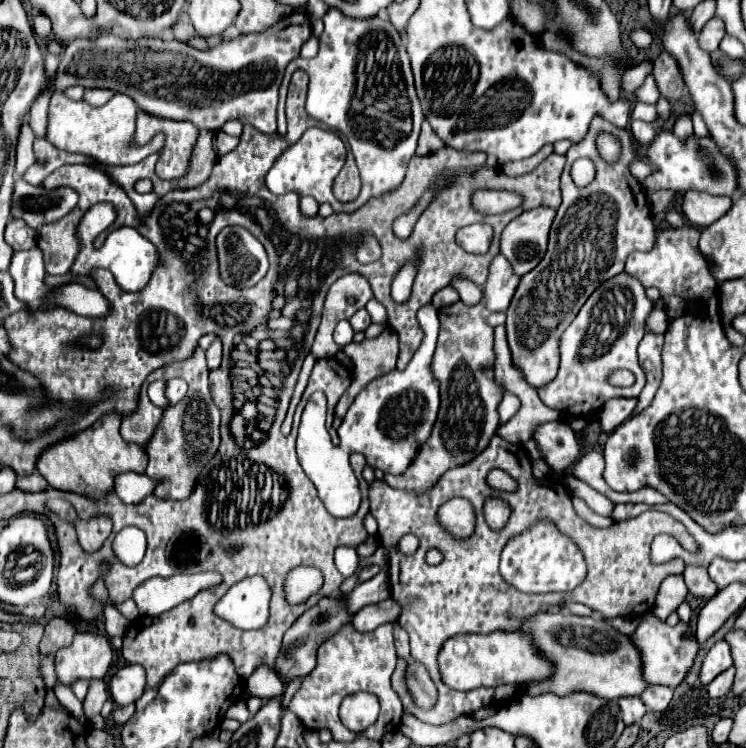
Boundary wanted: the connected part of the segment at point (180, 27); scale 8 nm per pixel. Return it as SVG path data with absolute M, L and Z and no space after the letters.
M177 22L171 27L175 38L182 42L187 42L191 37L197 36L194 28L190 25L185 25L185 23Z

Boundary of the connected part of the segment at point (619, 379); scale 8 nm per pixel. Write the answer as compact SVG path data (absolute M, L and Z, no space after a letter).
M616 371L616 373L612 373L610 381L612 381L612 385L618 385L618 387L630 387L630 385L634 385L634 375L630 371Z

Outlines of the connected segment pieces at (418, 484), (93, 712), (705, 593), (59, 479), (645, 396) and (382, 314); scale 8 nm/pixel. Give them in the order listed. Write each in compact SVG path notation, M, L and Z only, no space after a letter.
M462 301L440 309L440 335L436 353L432 357L432 375L440 383L440 411L428 441L420 447L416 459L410 463L404 475L386 475L386 481L392 487L410 489L414 493L424 493L434 487L438 479L452 467L468 463L484 451L494 437L500 417L498 403L502 401L504 391L494 383L492 375L492 341L494 329L486 323L482 315L484 305L468 307Z
M92 681L90 683L90 691L84 699L84 713L88 719L96 717L104 705L104 701L108 699L108 689L104 681Z
M686 567L686 583L688 583L690 595L698 599L712 599L718 593L716 583L702 567Z
M104 415L86 431L78 433L72 439L66 439L54 447L50 447L38 463L40 475L48 481L50 487L60 491L70 491L78 495L86 495L90 499L102 499L106 493L114 491L114 479L120 473L134 471L144 473L148 465L148 453L144 447L126 443L120 437L121 418L119 415Z
M646 333L644 339L640 341L638 357L640 357L640 365L642 365L648 381L646 381L644 391L638 397L636 407L648 407L660 387L660 381L662 381L662 373L660 373L662 343L664 343L664 335L654 335L654 333Z
M372 299L368 305L366 305L366 311L370 313L370 317L372 317L372 323L386 323L386 309L376 301L376 299Z

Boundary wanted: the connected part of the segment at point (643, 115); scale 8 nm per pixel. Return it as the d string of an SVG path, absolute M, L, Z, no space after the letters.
M636 103L634 109L632 109L632 113L630 113L630 119L640 119L640 121L646 121L646 123L654 123L654 119L656 119L654 105Z

